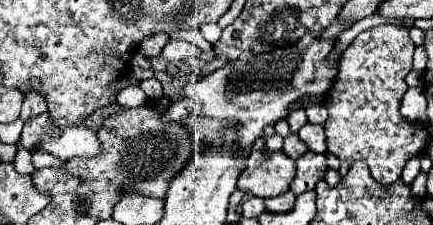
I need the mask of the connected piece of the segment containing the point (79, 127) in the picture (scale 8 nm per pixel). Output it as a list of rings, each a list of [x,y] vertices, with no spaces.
[[[50,119],[50,123],[52,123],[54,129],[58,129],[60,135],[56,137],[56,135],[52,135],[52,133],[46,133],[46,135],[42,137],[40,149],[52,153],[54,157],[58,157],[58,159],[62,159],[62,161],[68,161],[68,159],[78,157],[78,155],[86,157],[86,155],[98,155],[98,153],[100,153],[100,143],[98,143],[98,139],[96,139],[96,133],[84,125],[84,119],[82,119],[82,123],[74,123],[74,127],[58,127],[58,123],[54,123],[54,119]]]

